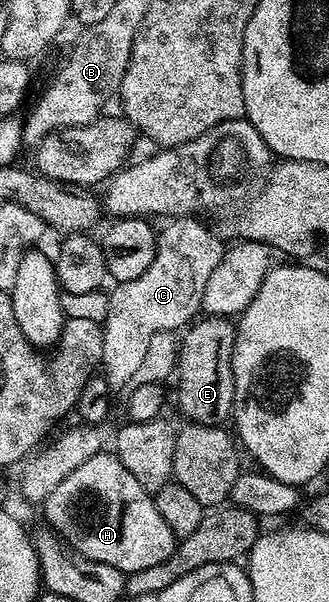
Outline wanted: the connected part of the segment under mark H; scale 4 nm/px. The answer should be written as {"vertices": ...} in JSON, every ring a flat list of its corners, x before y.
{"vertices":[[104,451,85,459,77,471,69,471,42,502,50,530,75,552,97,563,117,567,123,574,165,563,173,555,177,538,161,519,155,499,120,463,114,452]]}

